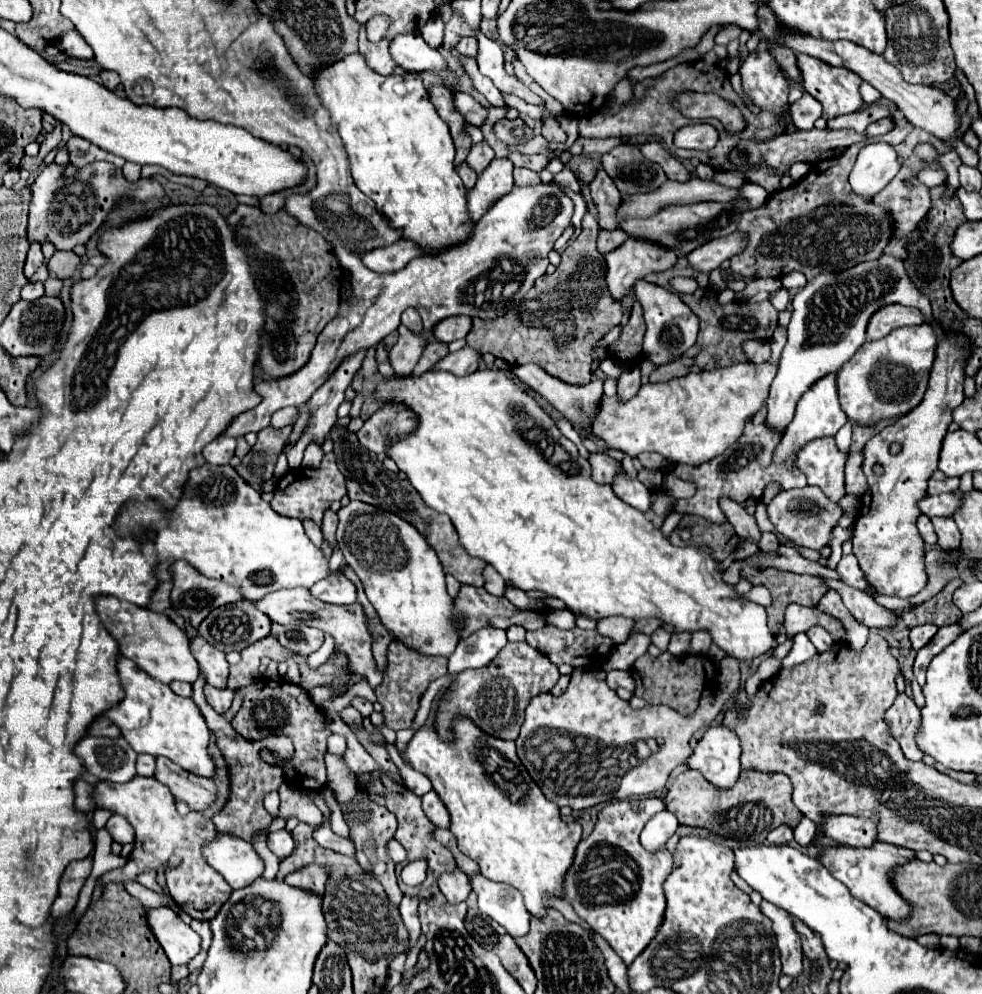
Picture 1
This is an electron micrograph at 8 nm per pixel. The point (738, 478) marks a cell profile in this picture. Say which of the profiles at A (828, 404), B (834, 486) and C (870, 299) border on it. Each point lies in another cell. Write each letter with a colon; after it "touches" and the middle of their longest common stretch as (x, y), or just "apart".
A: touches (775, 451)
B: touches (800, 470)
C: touches (773, 427)

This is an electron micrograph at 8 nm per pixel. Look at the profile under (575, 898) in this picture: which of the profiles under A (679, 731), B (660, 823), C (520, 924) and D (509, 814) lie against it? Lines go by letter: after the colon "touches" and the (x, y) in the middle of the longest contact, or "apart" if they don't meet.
A: touches (633, 797)
B: touches (643, 829)
C: apart
D: touches (570, 866)

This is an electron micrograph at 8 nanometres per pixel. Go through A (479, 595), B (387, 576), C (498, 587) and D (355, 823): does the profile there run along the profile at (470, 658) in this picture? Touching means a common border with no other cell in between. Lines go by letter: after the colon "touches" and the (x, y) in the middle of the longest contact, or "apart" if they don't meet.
A: touches (475, 631)
B: touches (455, 647)
C: apart
D: apart

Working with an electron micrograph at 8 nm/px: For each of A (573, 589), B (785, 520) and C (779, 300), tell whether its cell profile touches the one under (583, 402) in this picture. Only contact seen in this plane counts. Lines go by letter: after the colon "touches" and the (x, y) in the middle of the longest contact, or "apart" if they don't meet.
A: touches (520, 382)
B: apart
C: apart

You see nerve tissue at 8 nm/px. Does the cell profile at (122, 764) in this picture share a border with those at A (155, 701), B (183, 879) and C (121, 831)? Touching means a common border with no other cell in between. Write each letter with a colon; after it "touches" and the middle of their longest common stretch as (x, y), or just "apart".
A: touches (130, 744)
B: touches (118, 783)
C: apart

